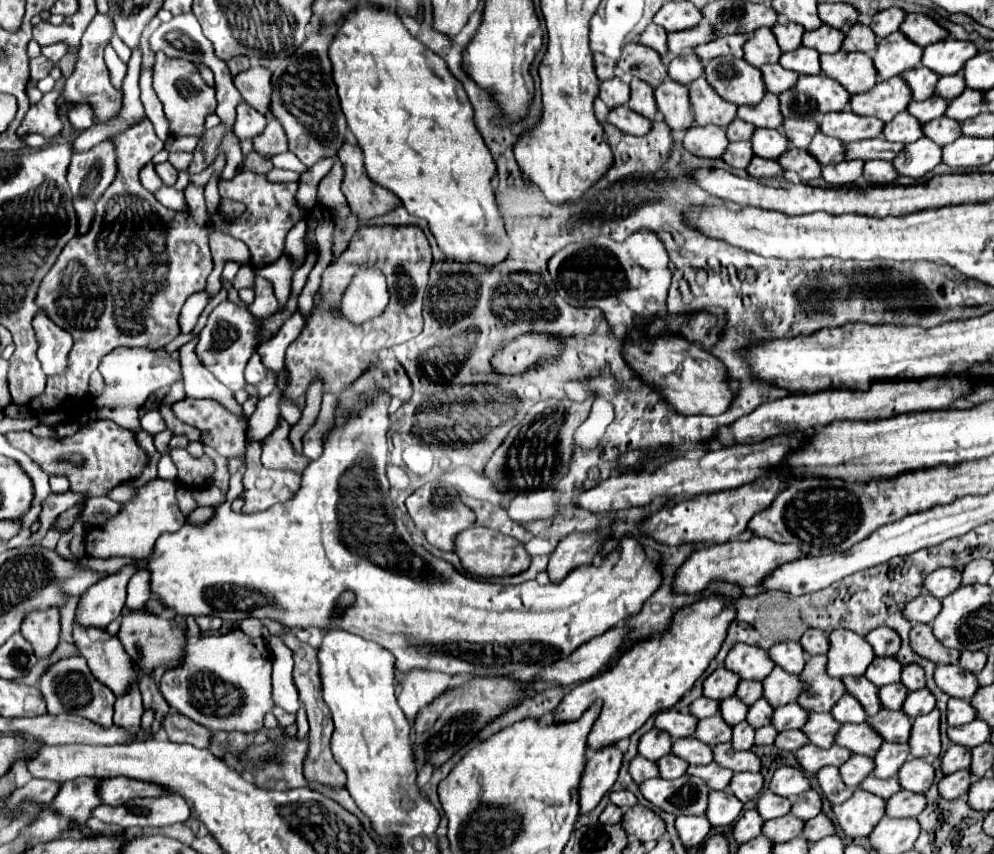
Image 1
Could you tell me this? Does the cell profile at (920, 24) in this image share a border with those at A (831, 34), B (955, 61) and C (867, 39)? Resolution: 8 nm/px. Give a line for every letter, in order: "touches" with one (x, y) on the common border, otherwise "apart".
A: apart
B: touches (936, 41)
C: apart

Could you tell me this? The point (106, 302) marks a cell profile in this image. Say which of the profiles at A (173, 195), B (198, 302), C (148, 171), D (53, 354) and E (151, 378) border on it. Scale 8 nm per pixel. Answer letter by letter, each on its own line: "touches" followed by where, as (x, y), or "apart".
A: touches (165, 205)
B: touches (181, 309)
C: touches (139, 179)
D: touches (67, 332)
E: touches (128, 346)

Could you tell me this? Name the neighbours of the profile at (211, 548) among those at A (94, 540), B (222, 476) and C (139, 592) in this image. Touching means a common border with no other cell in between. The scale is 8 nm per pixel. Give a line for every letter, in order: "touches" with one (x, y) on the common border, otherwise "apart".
A: touches (161, 535)
B: touches (228, 483)
C: touches (150, 581)

